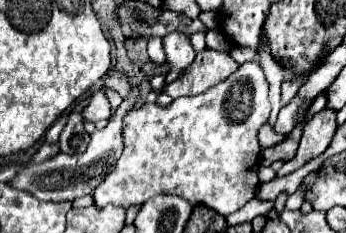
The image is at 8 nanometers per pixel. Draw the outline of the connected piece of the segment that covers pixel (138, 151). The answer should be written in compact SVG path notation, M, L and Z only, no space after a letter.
M257 60L245 62L231 74L227 80L215 84L199 96L187 96L173 100L169 106L161 108L159 104L145 104L139 110L129 110L123 118L123 144L125 150L117 160L115 170L95 188L93 200L95 206L125 206L145 204L155 194L179 194L187 198L193 206L205 204L207 208L227 216L241 206L245 206L257 186L257 164L259 164L259 140L257 132L267 122L271 104L267 100L267 80L263 68Z

